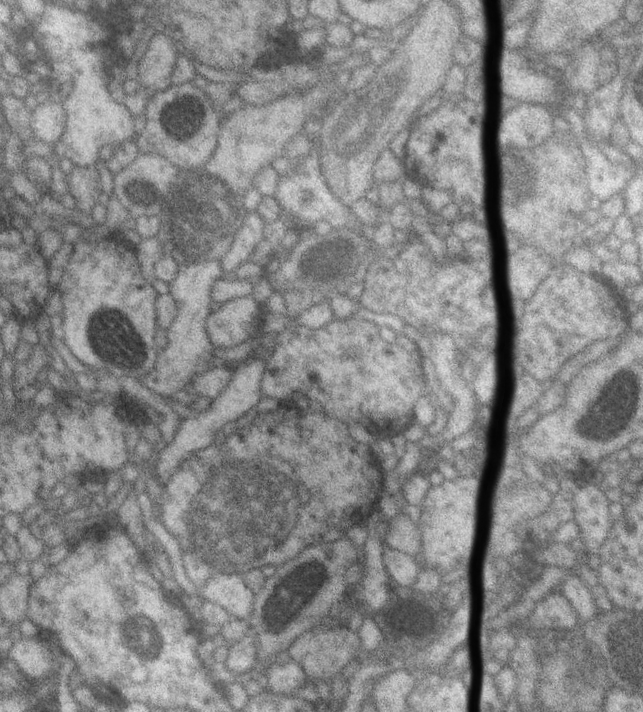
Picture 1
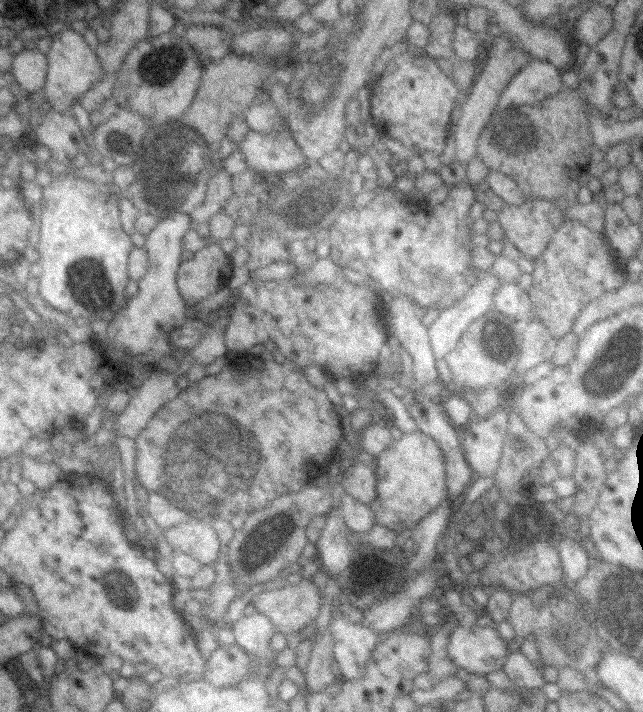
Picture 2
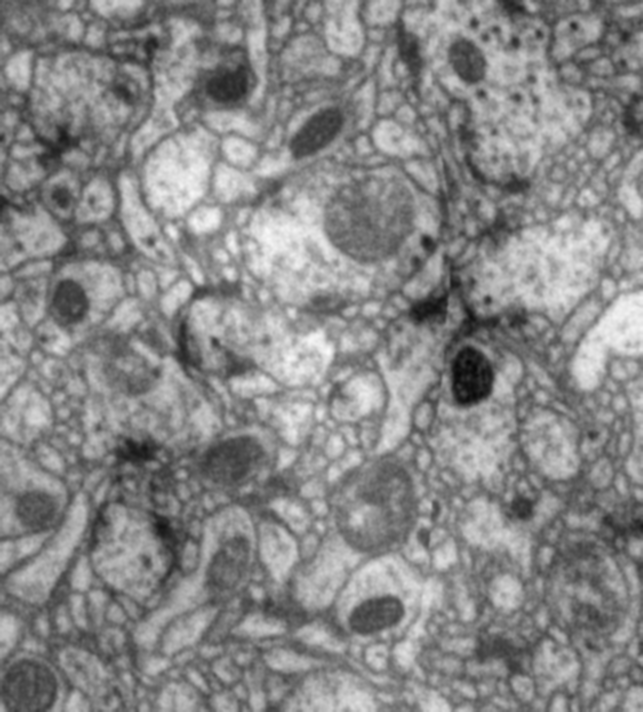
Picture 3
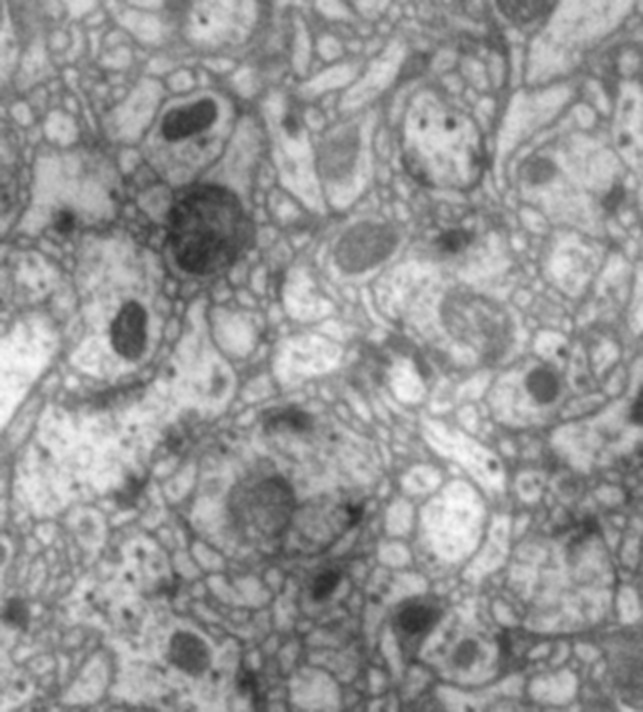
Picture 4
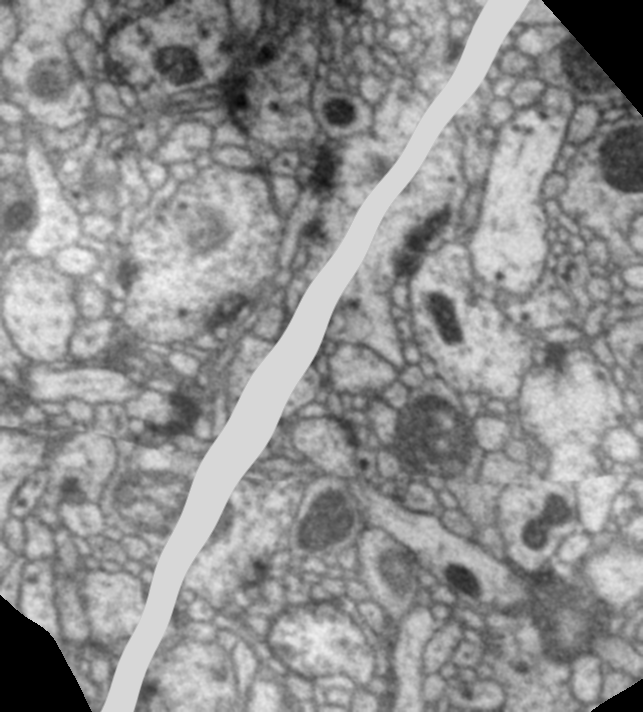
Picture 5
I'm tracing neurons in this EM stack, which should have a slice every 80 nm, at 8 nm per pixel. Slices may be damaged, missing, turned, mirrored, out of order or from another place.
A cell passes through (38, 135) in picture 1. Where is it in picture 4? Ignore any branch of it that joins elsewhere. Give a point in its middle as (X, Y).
(60, 130)

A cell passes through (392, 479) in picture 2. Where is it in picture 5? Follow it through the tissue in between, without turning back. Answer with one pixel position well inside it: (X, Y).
(40, 313)

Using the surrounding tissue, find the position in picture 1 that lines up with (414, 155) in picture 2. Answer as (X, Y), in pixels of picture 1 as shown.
(452, 203)

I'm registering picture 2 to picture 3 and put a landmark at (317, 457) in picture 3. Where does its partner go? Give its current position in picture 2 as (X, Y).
(239, 215)

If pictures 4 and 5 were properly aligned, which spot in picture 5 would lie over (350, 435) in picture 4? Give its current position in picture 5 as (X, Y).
(172, 334)

